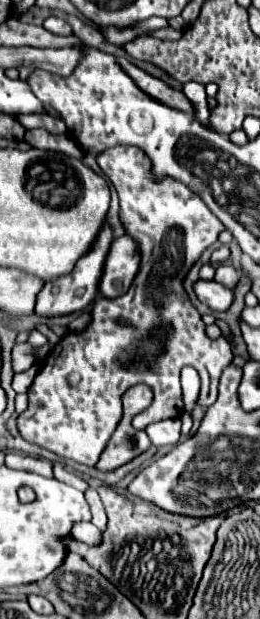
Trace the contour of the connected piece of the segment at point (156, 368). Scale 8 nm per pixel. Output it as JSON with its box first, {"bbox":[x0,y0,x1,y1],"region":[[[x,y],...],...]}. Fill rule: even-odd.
{"bbox":[18,145,232,465],"region":[[[116,145],[98,155],[98,165],[104,171],[104,175],[112,181],[112,185],[118,191],[120,197],[120,219],[128,235],[132,235],[138,241],[140,253],[142,253],[142,267],[128,289],[126,295],[120,295],[116,299],[104,299],[98,297],[92,307],[92,323],[80,333],[66,333],[46,355],[46,359],[40,365],[40,371],[34,379],[34,383],[28,389],[28,409],[18,417],[18,429],[20,435],[36,443],[40,447],[46,447],[60,457],[74,459],[84,465],[96,465],[100,453],[108,445],[114,429],[118,427],[118,421],[122,419],[122,393],[130,389],[136,383],[148,383],[154,391],[152,405],[138,413],[132,419],[132,425],[136,429],[146,429],[150,423],[162,421],[162,419],[176,419],[184,411],[182,403],[182,389],[180,389],[180,371],[182,367],[190,365],[198,371],[202,389],[198,397],[198,405],[212,405],[216,401],[218,393],[218,379],[230,361],[232,361],[232,347],[224,337],[210,339],[204,333],[204,323],[200,319],[200,313],[196,307],[188,301],[182,279],[188,273],[188,269],[196,263],[196,259],[202,255],[206,247],[218,241],[218,235],[224,231],[224,225],[220,219],[204,205],[204,201],[190,191],[186,185],[164,179],[162,183],[154,183],[150,179],[150,159],[142,149],[132,145]],[[116,319],[130,319],[132,327],[122,327],[116,323]]]}

